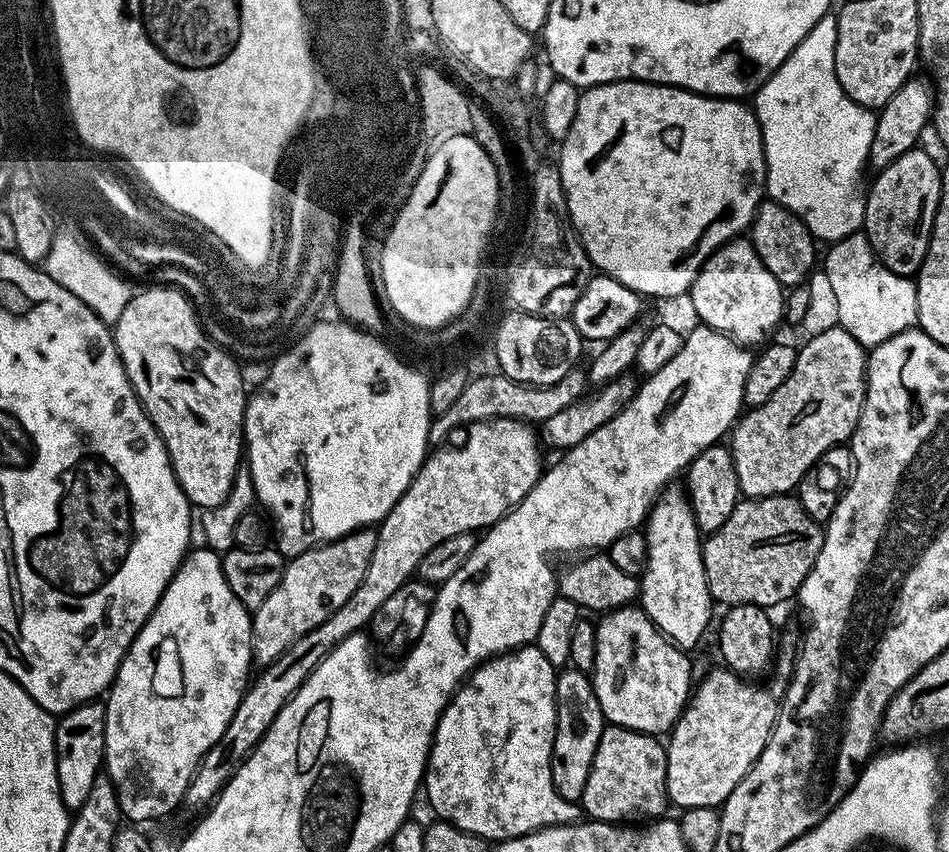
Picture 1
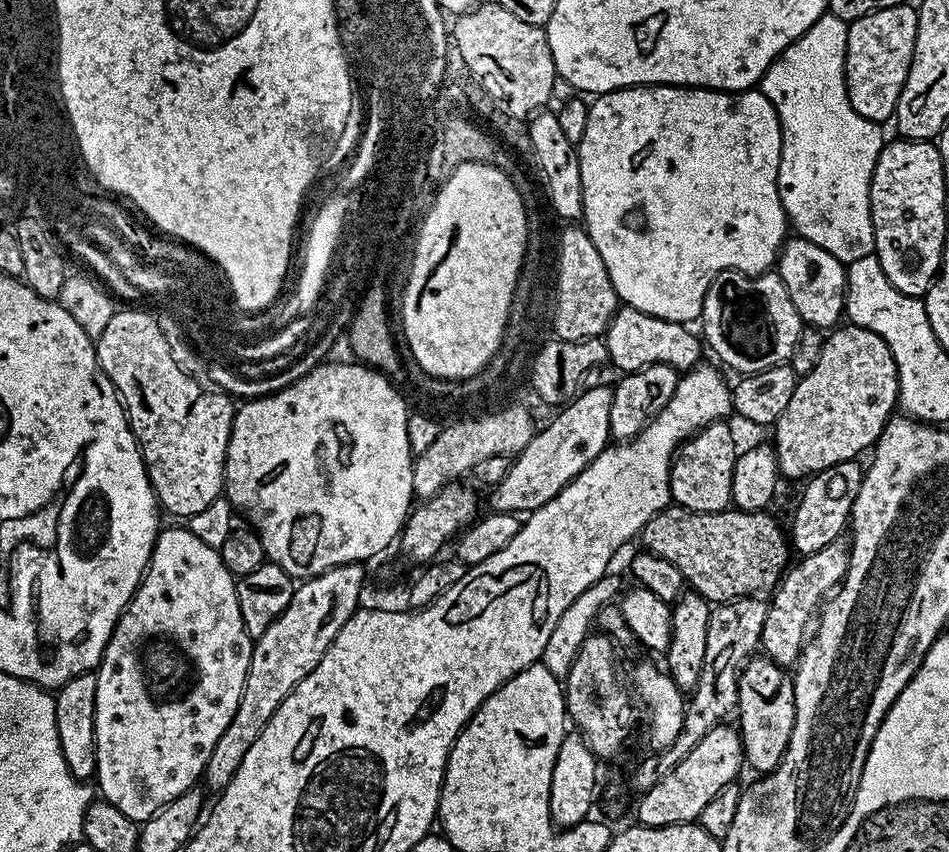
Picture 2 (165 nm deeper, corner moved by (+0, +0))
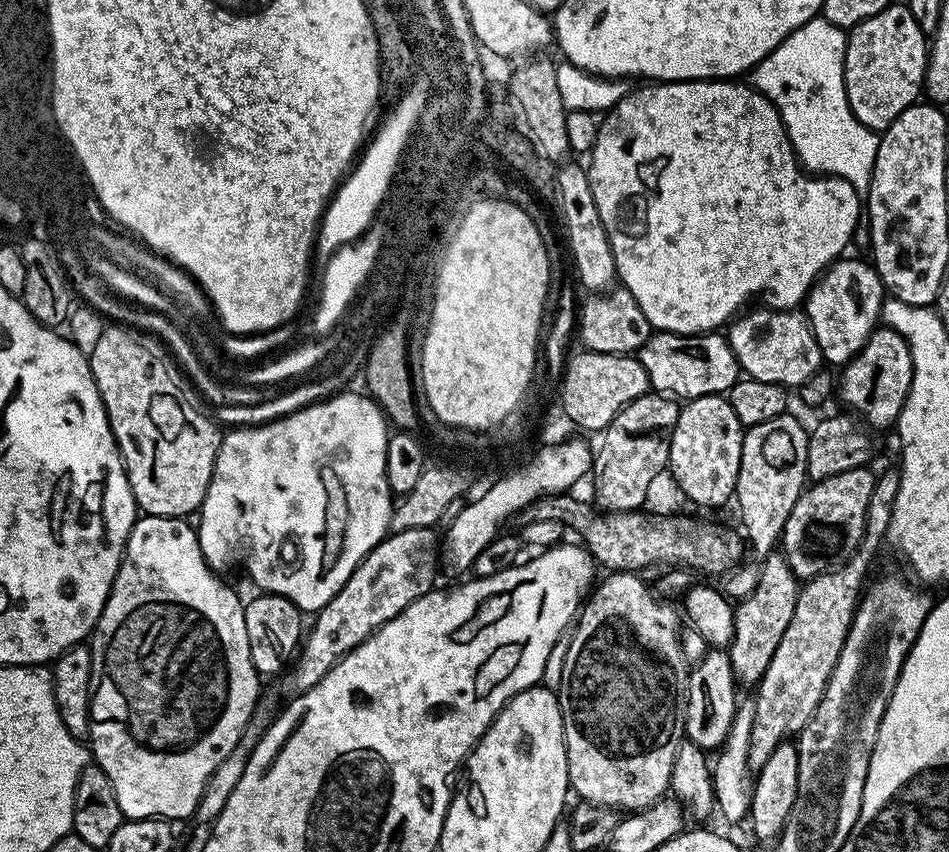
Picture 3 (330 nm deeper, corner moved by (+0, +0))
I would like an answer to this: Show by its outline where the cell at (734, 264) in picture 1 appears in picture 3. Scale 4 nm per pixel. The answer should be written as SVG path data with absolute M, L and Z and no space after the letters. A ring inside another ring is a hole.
M756 306L753 312L747 312L737 315L727 325L726 339L741 369L751 379L758 382L774 382L775 384L784 385L789 390L796 390L806 382L806 378L810 378L810 374L821 371L825 359L820 353L818 342L814 338L814 330L803 311L777 310L767 306Z

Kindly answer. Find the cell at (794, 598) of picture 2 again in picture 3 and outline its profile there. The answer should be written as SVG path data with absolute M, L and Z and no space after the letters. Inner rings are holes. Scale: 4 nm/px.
M892 466L876 476L872 497L866 506L868 521L864 537L856 553L839 568L813 576L797 591L794 618L790 618L790 626L786 626L786 634L782 634L782 642L778 642L778 650L774 650L774 658L770 658L770 666L766 666L766 674L754 688L756 705L750 709L752 729L748 735L746 761L749 769L760 769L773 750L799 734L811 722L814 710L818 710L818 702L822 702L822 694L830 682L838 654L842 654L848 627L852 625L852 616L860 602L864 575L880 548L880 540L882 544L888 535L888 523L899 485L899 467Z

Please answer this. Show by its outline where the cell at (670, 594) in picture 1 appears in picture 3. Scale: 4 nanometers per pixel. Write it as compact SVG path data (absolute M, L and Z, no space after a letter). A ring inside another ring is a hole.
M709 648L702 659L691 665L684 706L684 734L691 743L705 750L716 750L724 744L738 719L736 688L738 678L732 670L727 651Z

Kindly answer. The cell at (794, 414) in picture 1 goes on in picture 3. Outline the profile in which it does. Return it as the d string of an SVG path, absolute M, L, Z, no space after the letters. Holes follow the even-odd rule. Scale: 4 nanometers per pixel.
M876 327L863 350L843 365L841 372L844 373L838 376L838 396L852 408L864 408L863 419L873 429L891 429L900 416L912 385L912 355L906 338L893 328Z

